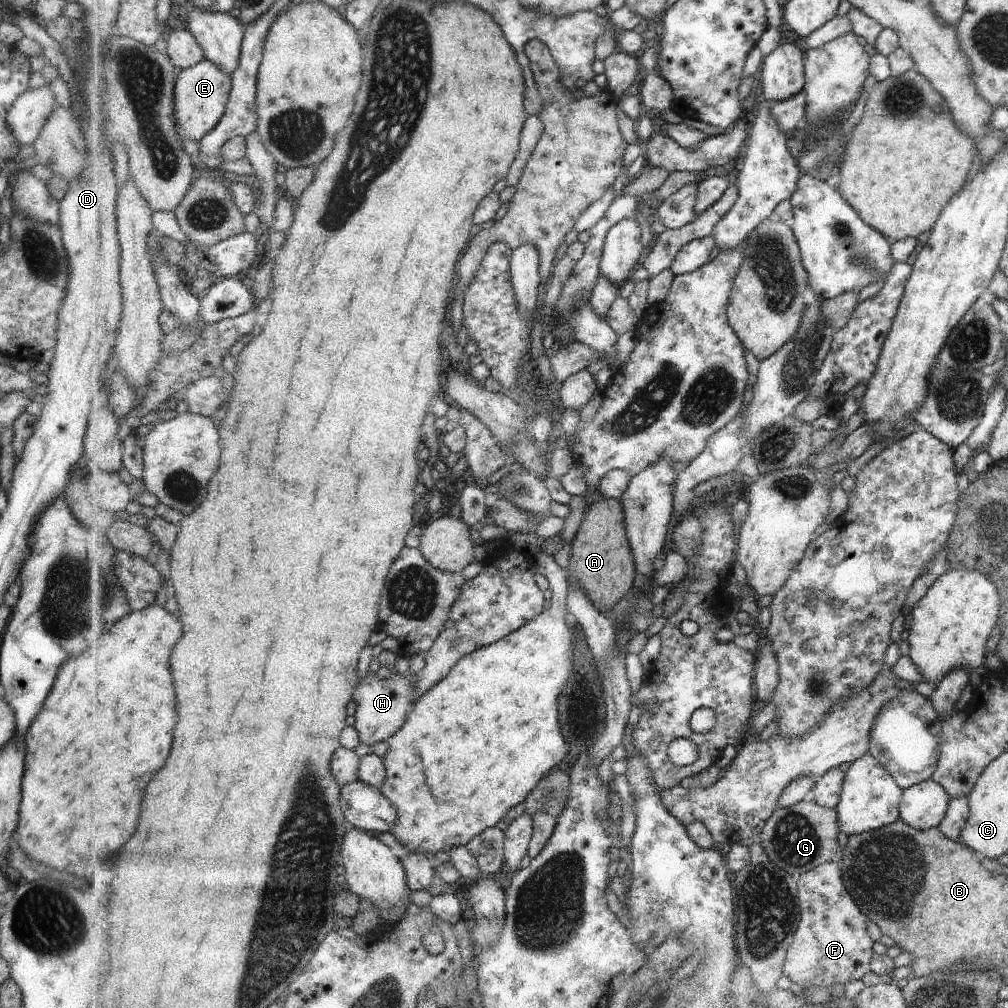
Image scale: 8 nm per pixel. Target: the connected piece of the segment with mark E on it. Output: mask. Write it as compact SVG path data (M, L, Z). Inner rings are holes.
M203 60L196 66L178 71L174 88L174 117L178 137L183 140L201 141L224 118L232 91L232 76L212 61Z

